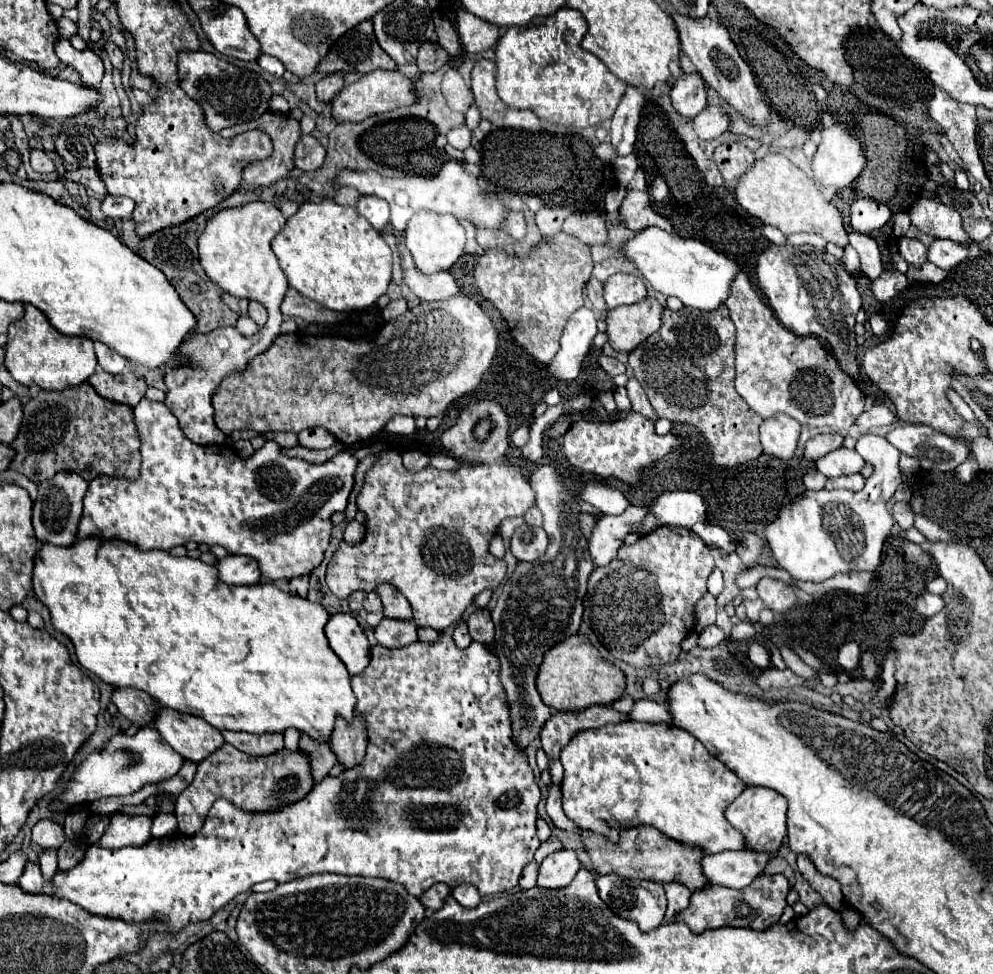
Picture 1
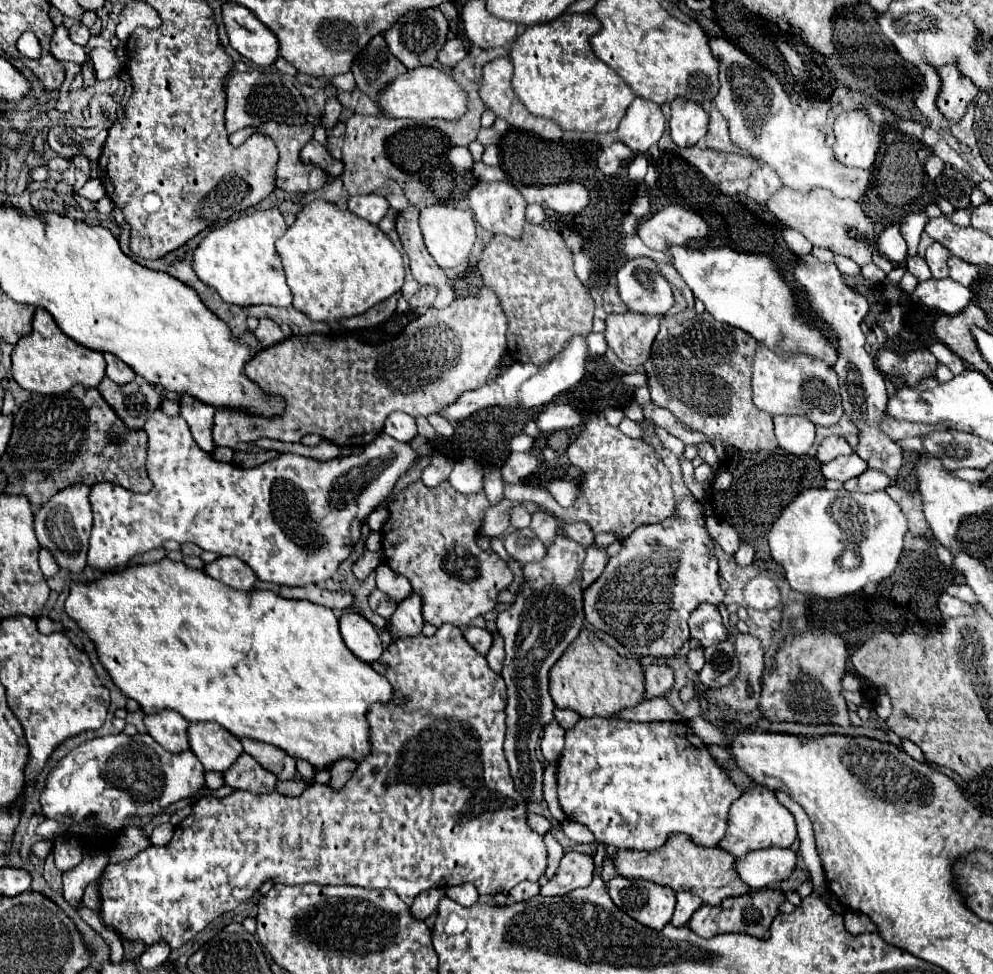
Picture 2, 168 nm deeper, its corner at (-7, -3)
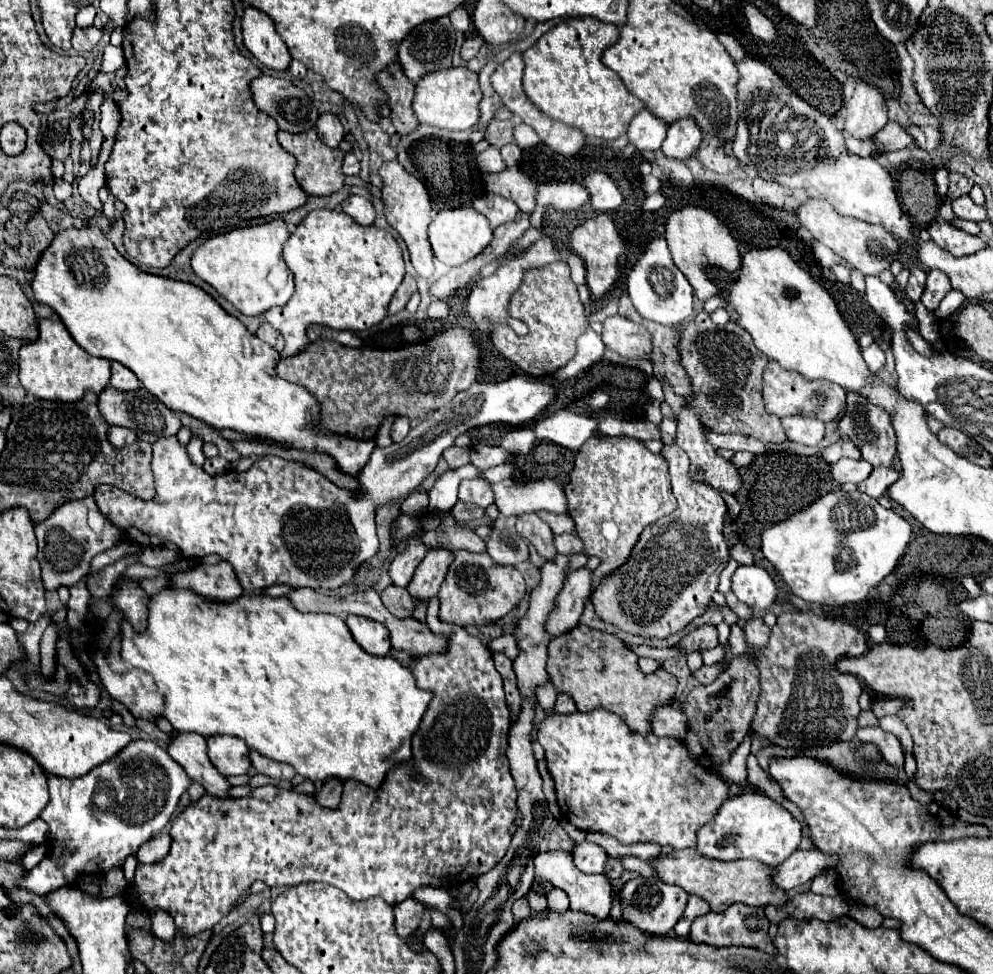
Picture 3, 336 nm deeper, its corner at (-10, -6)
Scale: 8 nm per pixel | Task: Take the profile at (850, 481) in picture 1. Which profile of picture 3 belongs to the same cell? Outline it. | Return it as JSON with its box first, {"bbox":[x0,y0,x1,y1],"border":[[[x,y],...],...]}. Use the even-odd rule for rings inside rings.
{"bbox":[858,466,898,498],"border":[[[876,466],[872,470],[872,474],[858,484],[858,490],[872,496],[872,498],[880,498],[888,492],[888,486],[894,484],[898,480],[898,472],[894,468],[886,468],[886,466]]]}

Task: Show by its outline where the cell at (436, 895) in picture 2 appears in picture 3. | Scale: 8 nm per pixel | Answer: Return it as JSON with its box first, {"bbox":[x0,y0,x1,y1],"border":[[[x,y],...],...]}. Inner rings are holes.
{"bbox":[394,898,424,936],"border":[[[406,898],[402,904],[394,906],[394,928],[398,936],[410,936],[416,932],[424,904],[416,902],[414,898]]]}

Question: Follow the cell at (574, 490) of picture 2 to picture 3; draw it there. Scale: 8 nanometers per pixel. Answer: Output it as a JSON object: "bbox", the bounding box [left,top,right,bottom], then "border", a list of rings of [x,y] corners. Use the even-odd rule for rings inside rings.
{"bbox":[492,478,566,516],"border":[[[508,478],[492,484],[492,490],[496,494],[496,506],[504,516],[518,516],[538,510],[554,514],[566,512],[566,494],[552,478],[524,484]]]}

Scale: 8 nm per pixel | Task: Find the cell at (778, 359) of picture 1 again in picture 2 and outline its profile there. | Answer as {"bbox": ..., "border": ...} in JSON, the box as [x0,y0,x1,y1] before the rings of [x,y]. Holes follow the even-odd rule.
{"bbox":[753,343,845,425],"border":[[[757,343],[755,363],[753,363],[753,403],[767,411],[769,415],[801,415],[815,425],[835,425],[845,415],[841,405],[841,393],[837,383],[837,373],[825,361],[809,357],[803,353],[793,353],[781,357],[767,345]]]}

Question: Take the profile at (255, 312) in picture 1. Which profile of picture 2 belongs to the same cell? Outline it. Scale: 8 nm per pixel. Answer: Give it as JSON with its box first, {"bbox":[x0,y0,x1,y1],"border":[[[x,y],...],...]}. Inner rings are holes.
{"bbox":[253,317,285,347],"border":[[[267,317],[259,319],[259,327],[257,327],[253,333],[255,333],[255,337],[261,341],[263,347],[271,347],[271,345],[275,345],[275,343],[279,343],[279,341],[285,339],[285,335],[281,333],[279,325],[277,325],[275,321],[267,319]]]}

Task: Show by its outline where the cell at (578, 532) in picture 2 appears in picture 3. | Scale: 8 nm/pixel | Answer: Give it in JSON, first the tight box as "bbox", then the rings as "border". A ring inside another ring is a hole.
{"bbox":[554,534,584,554],"border":[[[560,534],[560,536],[554,536],[554,548],[558,554],[578,554],[584,550],[584,544],[578,536],[572,536],[572,534]]]}

